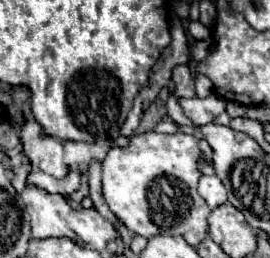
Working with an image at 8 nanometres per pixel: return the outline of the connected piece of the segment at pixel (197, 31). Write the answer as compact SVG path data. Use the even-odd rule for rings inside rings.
M191 21L189 27L187 27L187 33L189 33L193 39L205 39L205 37L211 35L211 31L209 31L205 25L201 25L199 21Z

